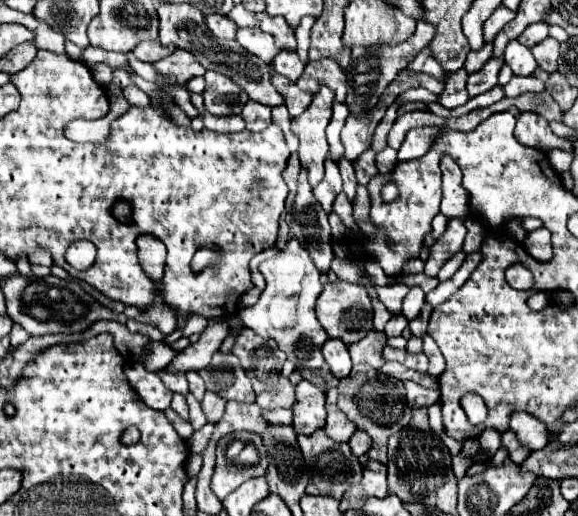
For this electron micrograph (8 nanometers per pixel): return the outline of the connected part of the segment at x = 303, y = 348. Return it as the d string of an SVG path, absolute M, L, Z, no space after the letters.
M291 237L283 251L259 265L259 271L263 273L267 285L253 307L241 309L243 325L253 329L257 335L275 339L279 349L297 367L321 367L325 363L321 347L327 341L327 333L323 333L323 327L315 317L315 301L323 291L323 283L321 273L311 261L307 249L303 249L303 245L299 245L299 241Z

